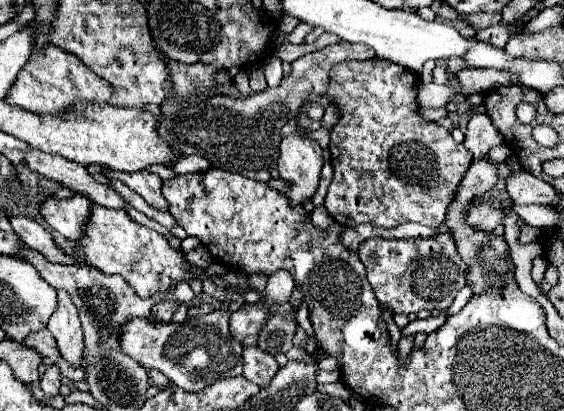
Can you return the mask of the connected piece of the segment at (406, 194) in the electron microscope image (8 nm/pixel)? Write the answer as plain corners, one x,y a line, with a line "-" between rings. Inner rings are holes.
371,58
371,60
361,60
361,62
349,60
349,62
343,62
343,64
331,68
331,82
329,82
327,96
339,108
341,118
339,118
337,126
333,126
333,130
331,130
329,150
331,150
331,166
333,166
335,174
333,174
333,180
329,184
329,190
327,190
327,196
325,196
325,208
335,218
337,224
341,224
341,226
359,226
363,222
369,222
369,224
375,224
379,228
397,228
403,222
419,222
419,224
427,224
427,226
439,228
441,220
445,220
447,208
453,202
453,196
457,194
461,178
465,176
469,164
473,162
473,154
463,144
457,144
447,128
437,126
435,122
427,122
427,120
421,120
421,118
415,116
415,110
417,110
415,96
417,96
417,88
419,88
417,84
419,84
419,80
417,80
415,72
405,70
403,66
397,66
397,64
381,60
381,58

